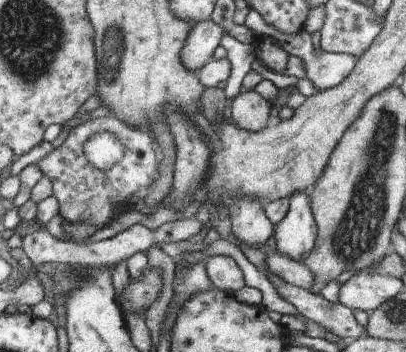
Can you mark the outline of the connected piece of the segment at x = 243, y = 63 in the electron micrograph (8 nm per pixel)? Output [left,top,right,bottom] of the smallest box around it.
[219,34,256,99]

